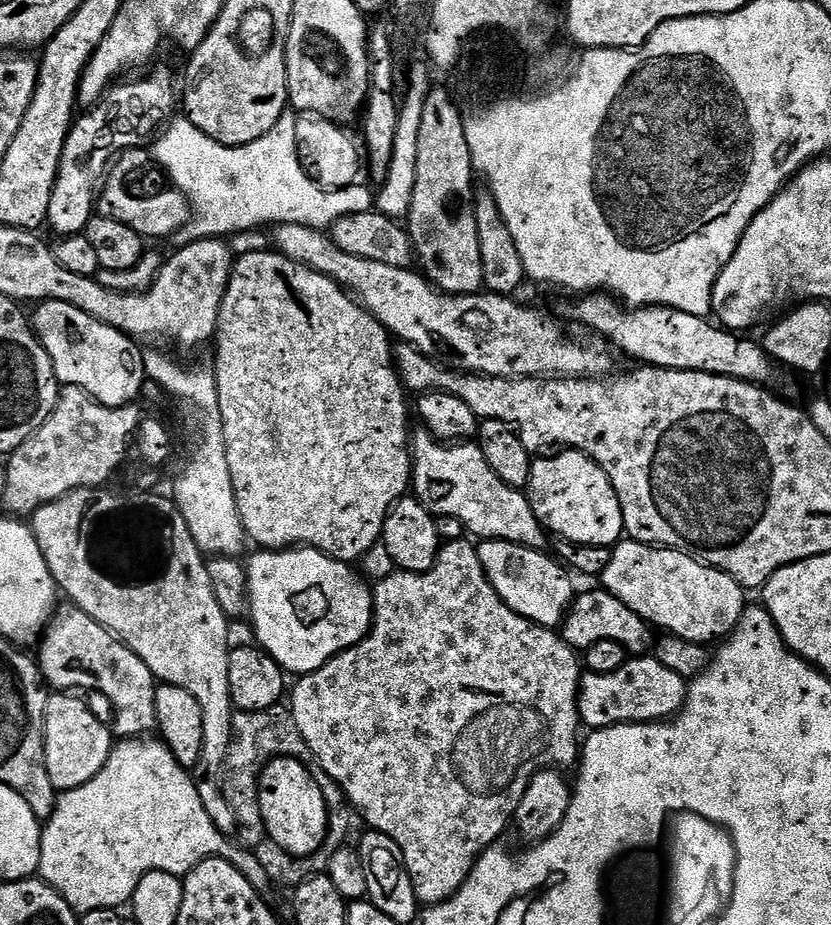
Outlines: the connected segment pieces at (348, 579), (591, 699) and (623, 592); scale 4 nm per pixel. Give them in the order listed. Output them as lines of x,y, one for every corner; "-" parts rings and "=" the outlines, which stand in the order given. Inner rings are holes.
293,546
287,550
256,550
256,553
246,560
246,573
248,585
248,602
247,607
252,612
252,628
256,631
255,643
263,651
267,652
285,673
292,674
296,672
297,677
305,676
308,672
318,670
327,660
332,660
339,654
345,652
347,648
352,648
358,641
364,639
372,626
372,592
369,585
355,571
351,572
349,565
343,560
335,560
333,556
327,556
325,552
320,552
317,548
306,548
303,546
=
640,654
626,659
612,673
585,671
581,675
580,718
592,730
612,728
615,724
651,724
675,716
683,708
687,696
685,677
670,670
655,655
=
631,538
621,539
612,548
612,557
604,570
602,582
607,592
614,594
622,602
626,602
626,606
630,606
634,614
647,620
649,625
656,627
657,624
658,627
668,631
665,633
671,634
675,639
686,640
689,644
708,646
711,645
711,640
719,641
727,637
738,626
740,616
746,607
745,589
730,574
712,568
700,560
695,560
692,556
687,556
685,552
640,544

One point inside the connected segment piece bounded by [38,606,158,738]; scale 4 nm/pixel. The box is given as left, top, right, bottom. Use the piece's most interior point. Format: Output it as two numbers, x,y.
77,652

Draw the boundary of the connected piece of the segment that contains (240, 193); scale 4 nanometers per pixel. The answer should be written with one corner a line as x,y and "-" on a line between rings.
286,110
265,136
239,146
218,143
202,134
187,118
173,119
155,137
156,163
188,199
194,213
194,218
175,233
177,245
191,244
201,238
228,238
264,226
260,224
304,224
326,230
346,216
373,211
373,190
359,188
356,182
348,188
326,189
304,172
295,146
297,117
295,111

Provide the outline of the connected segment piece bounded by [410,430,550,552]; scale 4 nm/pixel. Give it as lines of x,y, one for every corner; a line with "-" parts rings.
427,430
413,431
410,436
410,451
412,453
411,491
433,516
443,518
449,516
460,524
465,524
473,537
480,536
481,541
505,540
523,548
532,548
536,552
544,552
550,536
539,518
534,514
532,504
527,495
519,488
506,486
494,470
486,462
479,443
476,442
441,442
435,439

